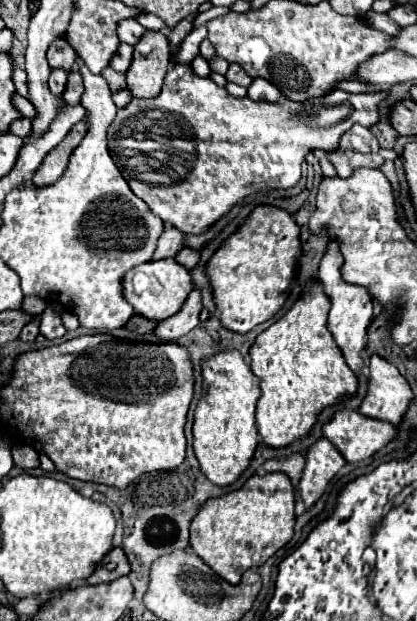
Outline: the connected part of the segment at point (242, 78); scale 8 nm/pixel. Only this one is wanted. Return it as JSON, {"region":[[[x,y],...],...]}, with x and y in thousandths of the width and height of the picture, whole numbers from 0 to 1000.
{"region":[[[549,103],[549,113],[544,113],[540,126],[544,126],[549,132],[564,132],[564,135],[588,138],[588,142],[602,135],[602,126],[578,113],[578,106],[573,106],[573,103]]]}

